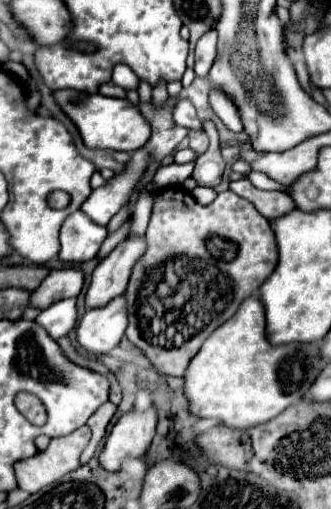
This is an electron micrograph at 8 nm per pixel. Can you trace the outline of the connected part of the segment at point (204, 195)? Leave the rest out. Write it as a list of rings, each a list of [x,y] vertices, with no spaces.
[[[197,187],[197,189],[193,189],[191,191],[191,195],[197,199],[197,203],[201,203],[201,205],[209,205],[215,197],[217,197],[217,193],[211,189],[211,187]]]

